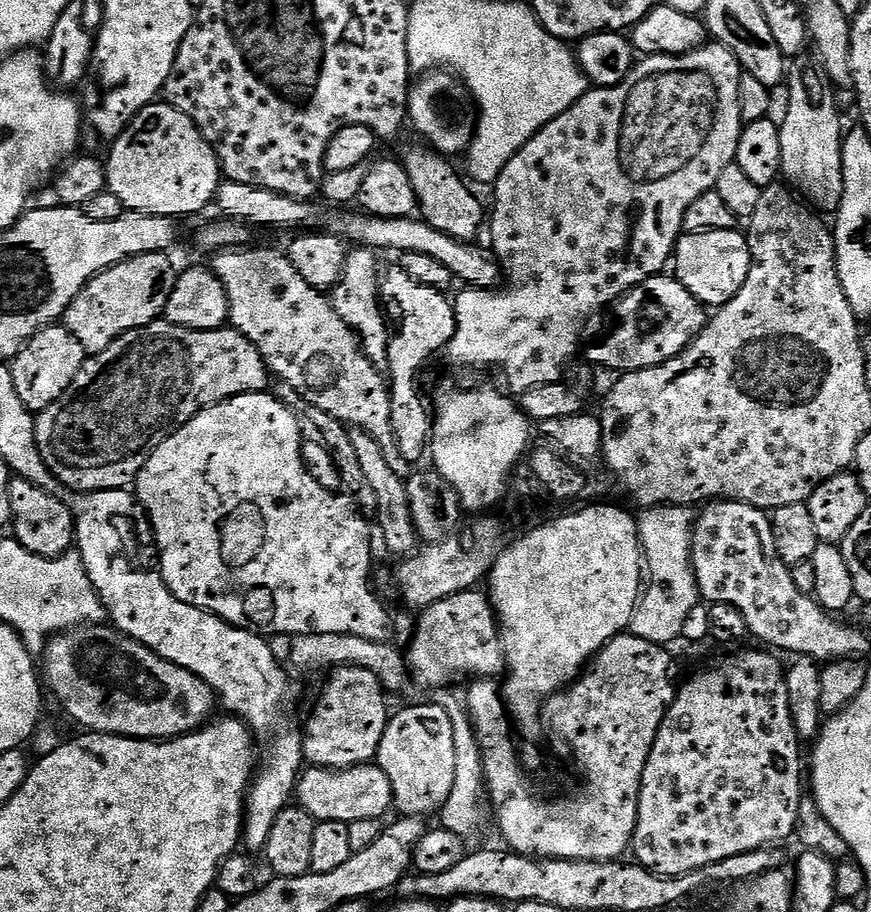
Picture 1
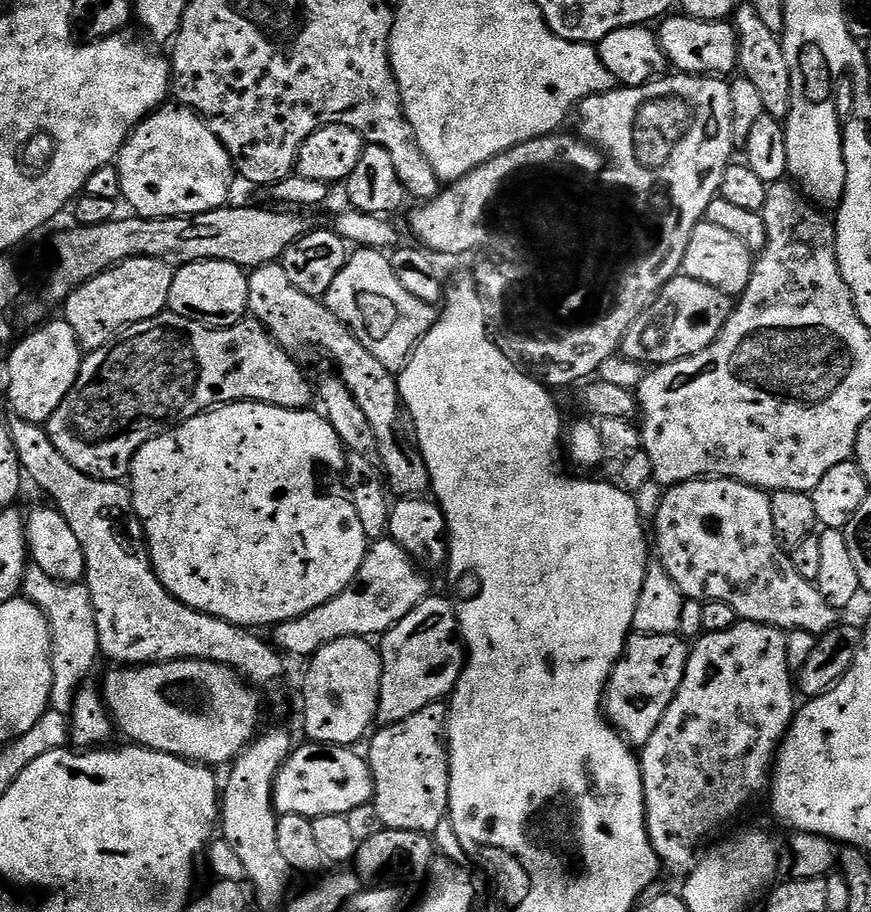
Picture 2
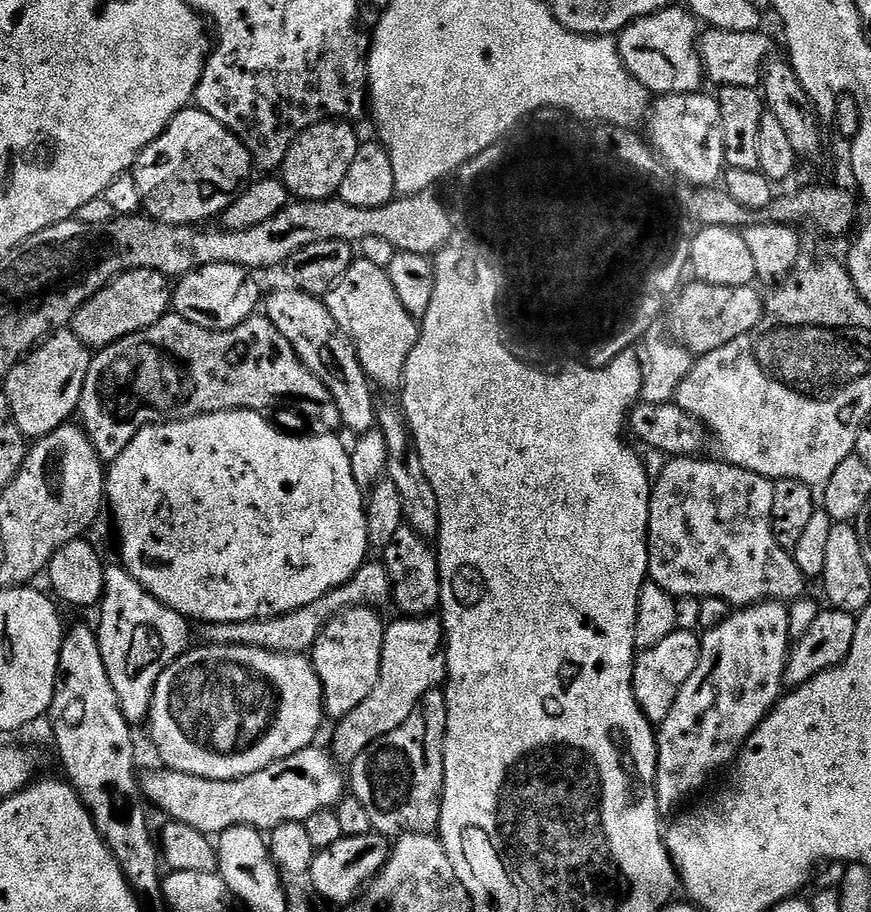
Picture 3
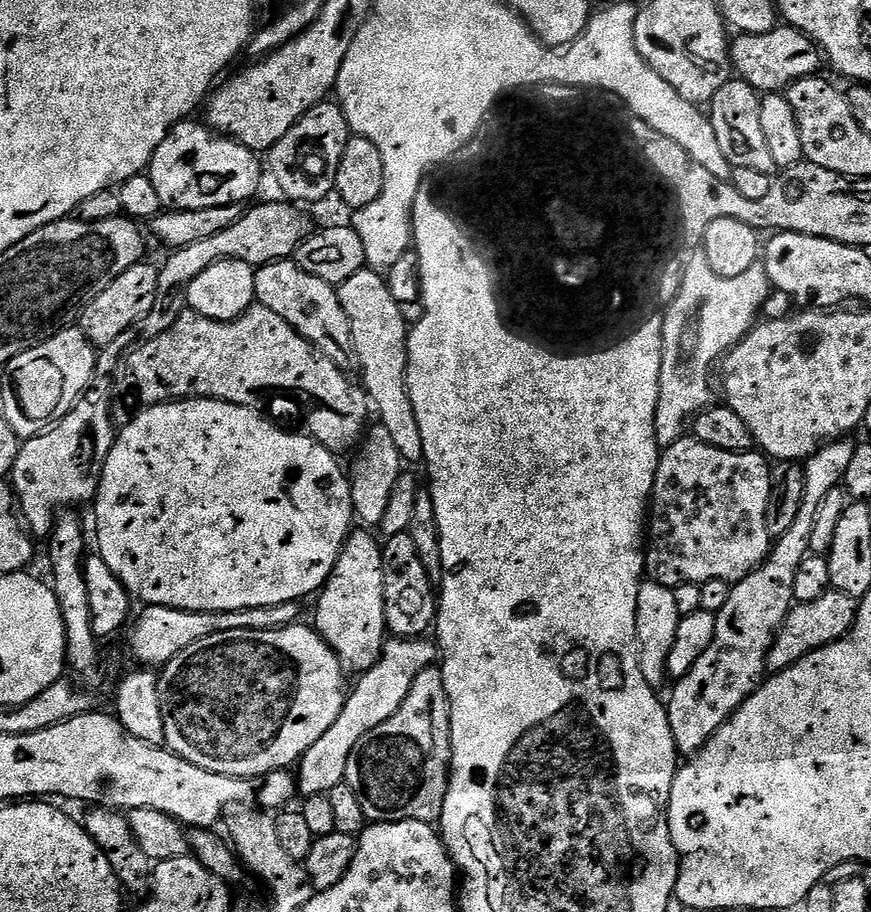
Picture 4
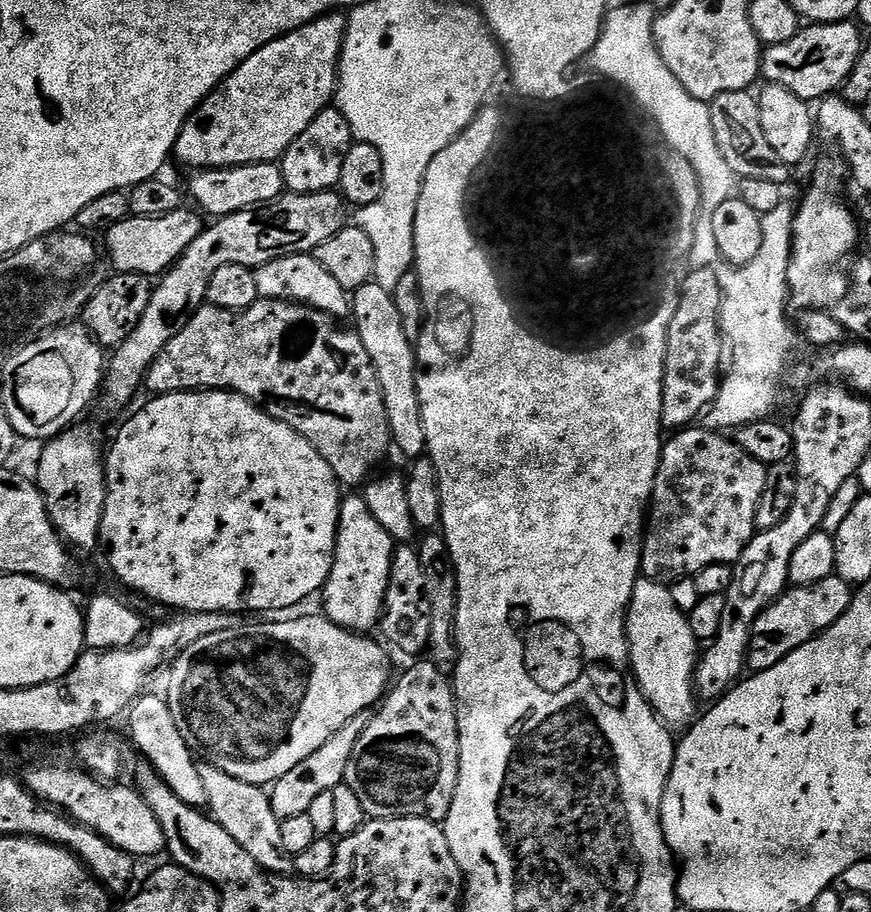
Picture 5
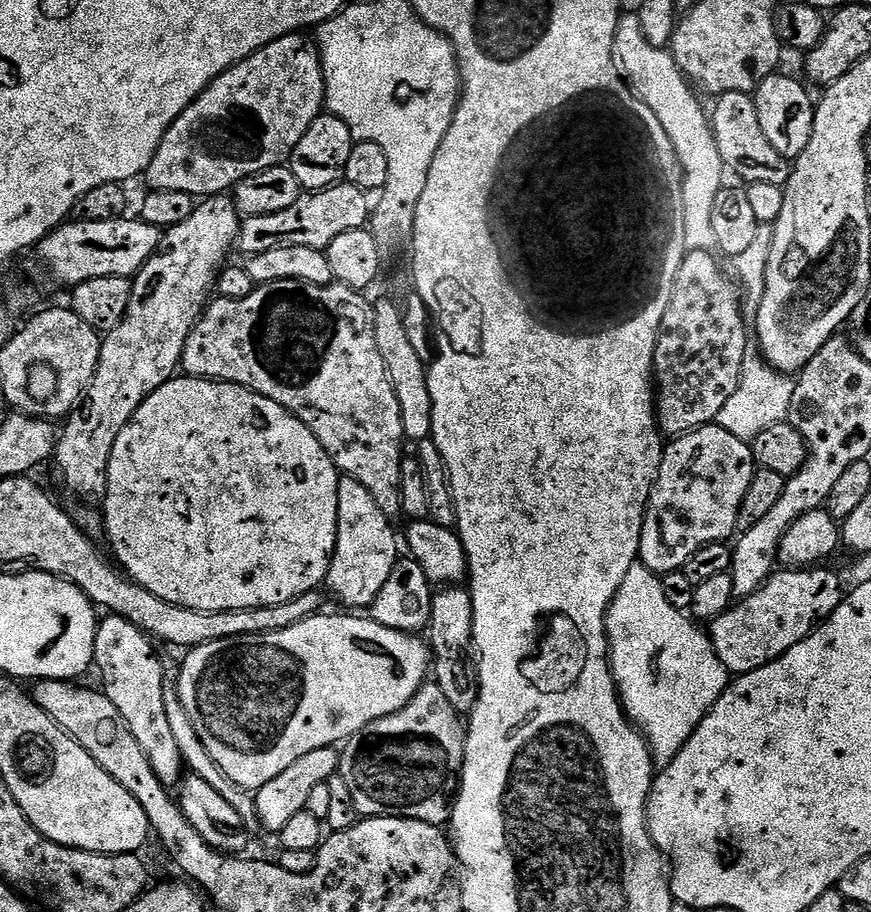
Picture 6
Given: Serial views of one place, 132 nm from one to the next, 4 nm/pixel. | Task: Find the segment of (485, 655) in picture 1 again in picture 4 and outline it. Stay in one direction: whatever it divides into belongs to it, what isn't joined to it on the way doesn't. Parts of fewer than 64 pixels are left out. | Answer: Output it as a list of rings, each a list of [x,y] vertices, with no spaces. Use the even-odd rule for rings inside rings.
[[[392,638],[384,645],[384,651],[380,654],[380,661],[373,668],[368,669],[359,677],[356,689],[347,693],[342,714],[306,750],[306,754],[298,761],[298,792],[301,797],[323,796],[334,786],[344,783],[346,774],[346,762],[350,762],[350,754],[370,730],[382,726],[386,718],[390,718],[406,702],[406,694],[410,694],[410,686],[414,686],[414,678],[422,674],[422,670],[433,667],[438,660],[438,648],[431,639],[417,638],[414,640],[401,640]]]

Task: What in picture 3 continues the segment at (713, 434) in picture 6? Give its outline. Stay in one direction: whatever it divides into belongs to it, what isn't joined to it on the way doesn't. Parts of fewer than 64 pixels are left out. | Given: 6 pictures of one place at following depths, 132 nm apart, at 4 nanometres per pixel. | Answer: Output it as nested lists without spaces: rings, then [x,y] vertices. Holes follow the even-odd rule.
[[[699,455],[695,456],[677,456],[669,459],[668,465],[660,472],[660,477],[655,477],[652,485],[652,496],[648,500],[650,502],[650,510],[648,511],[648,575],[651,583],[659,591],[669,592],[674,598],[682,596],[698,596],[724,599],[733,609],[739,610],[748,608],[751,604],[762,604],[765,600],[779,600],[781,602],[791,602],[799,600],[805,595],[804,584],[806,578],[802,574],[802,570],[798,570],[798,566],[794,562],[791,551],[783,548],[774,538],[774,530],[772,529],[772,511],[774,510],[774,483],[767,480],[762,474],[754,474],[745,468],[739,468],[733,464],[725,464],[719,458],[713,460],[700,460]]]

